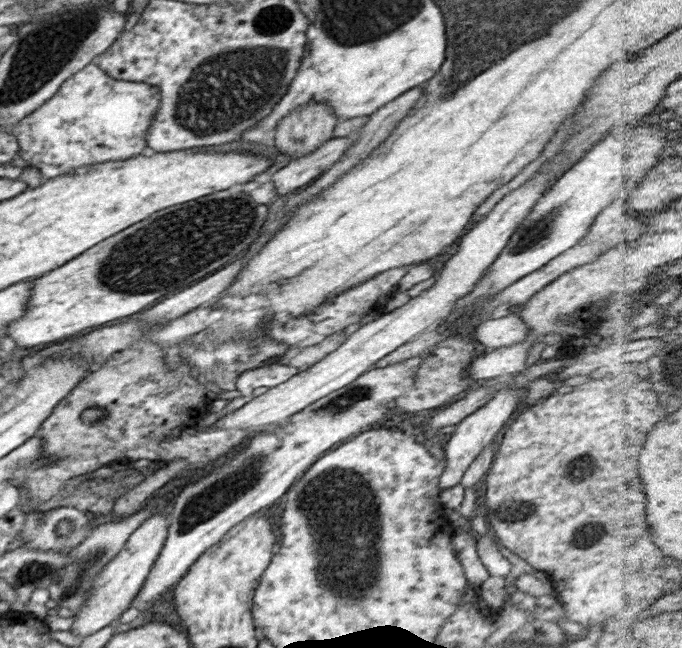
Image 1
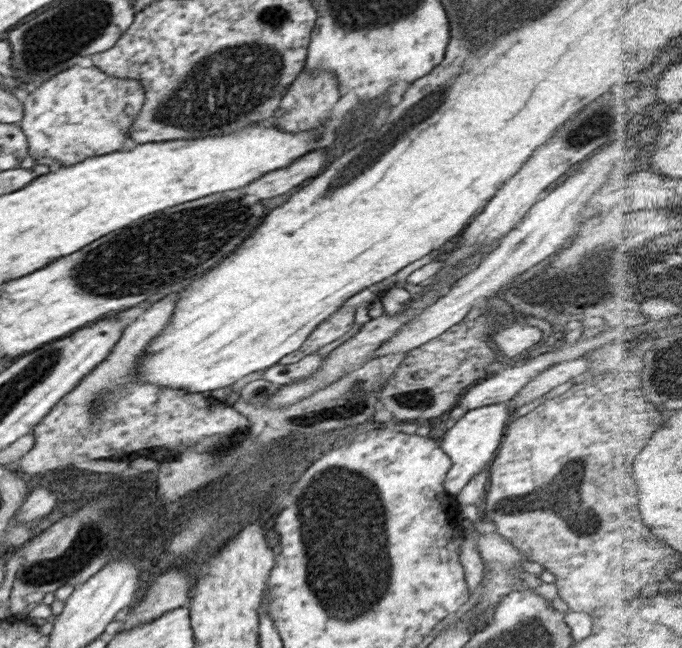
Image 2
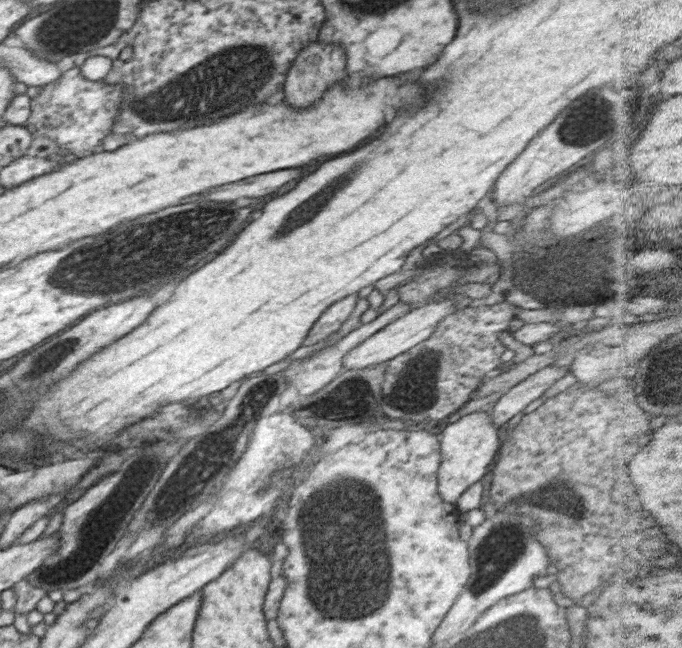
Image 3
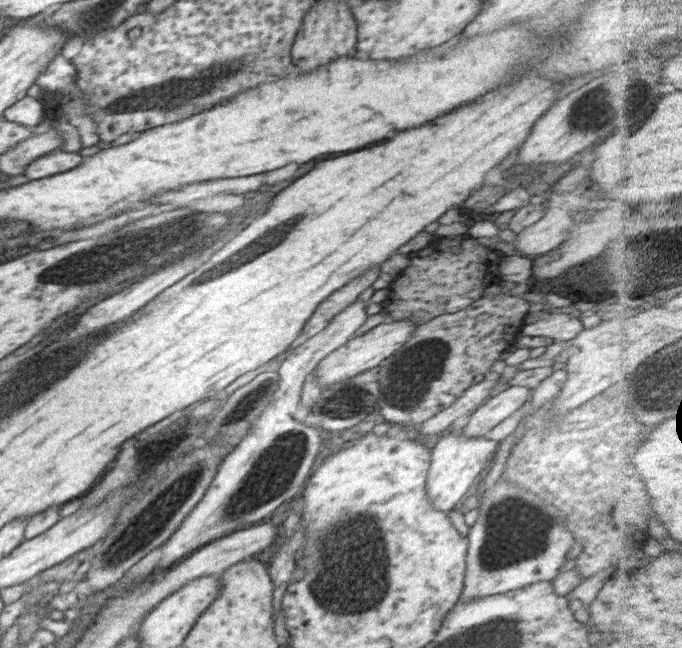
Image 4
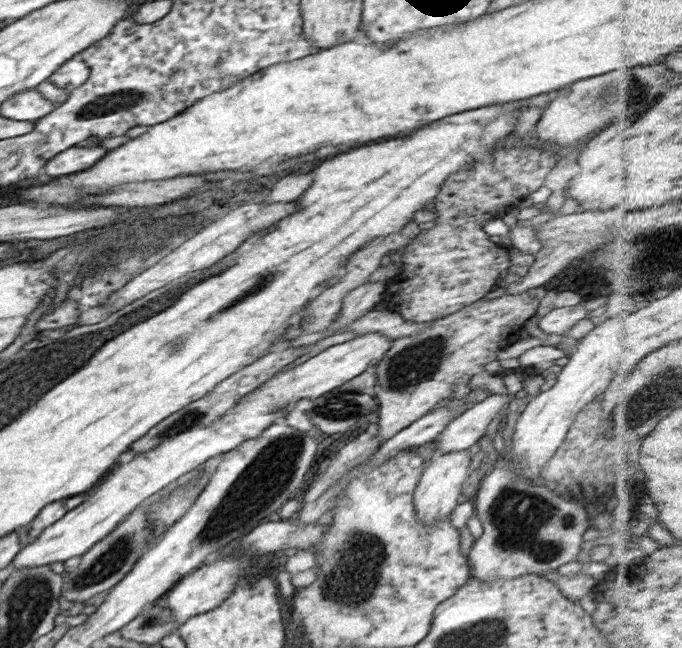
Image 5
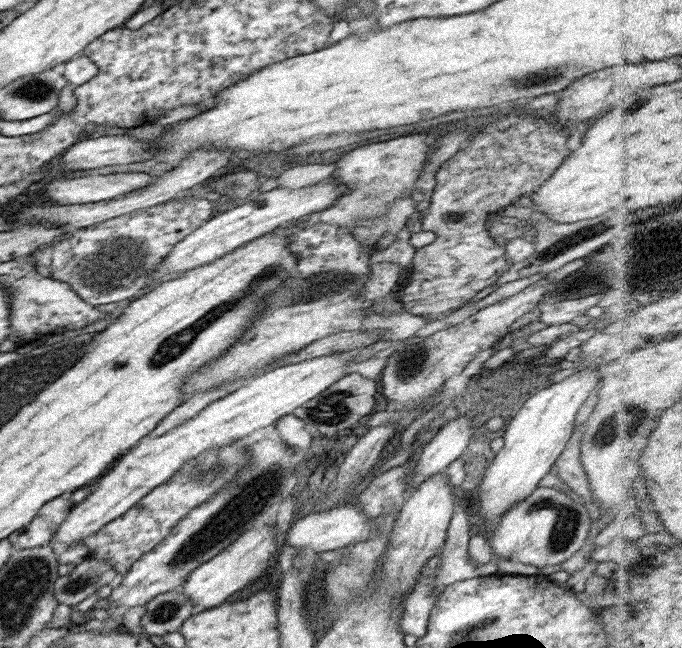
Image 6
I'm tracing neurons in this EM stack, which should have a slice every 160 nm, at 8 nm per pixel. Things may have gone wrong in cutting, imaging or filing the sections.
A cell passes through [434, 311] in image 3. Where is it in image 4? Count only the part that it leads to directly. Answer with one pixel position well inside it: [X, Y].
[360, 354]

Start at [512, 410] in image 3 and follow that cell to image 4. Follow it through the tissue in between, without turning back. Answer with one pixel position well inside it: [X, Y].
[500, 408]

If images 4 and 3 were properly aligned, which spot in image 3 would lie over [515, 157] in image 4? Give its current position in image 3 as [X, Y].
[515, 157]

